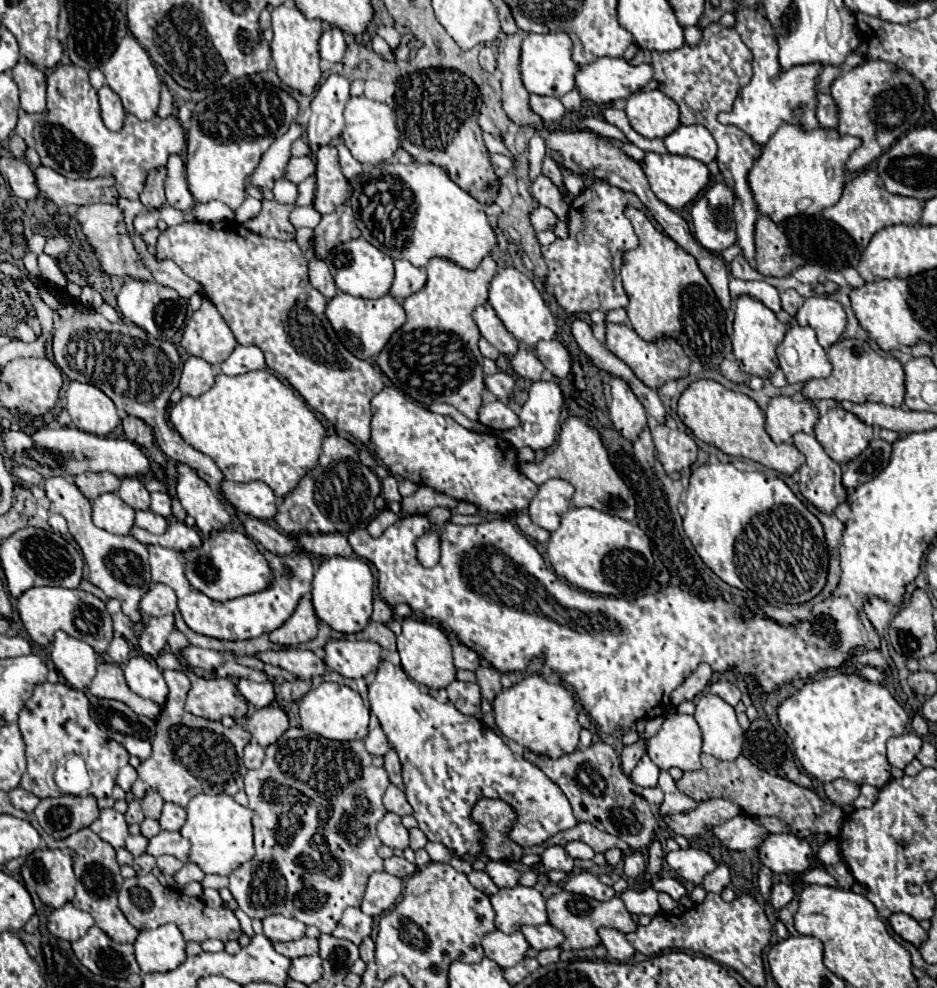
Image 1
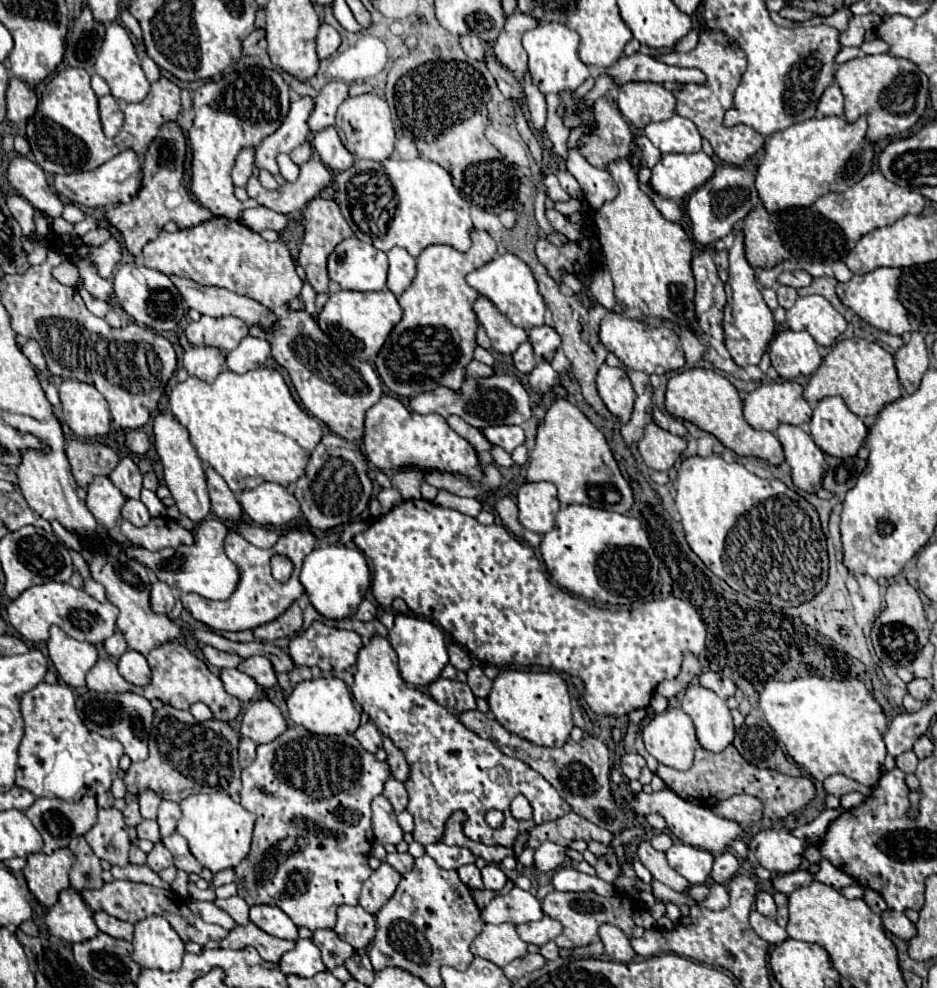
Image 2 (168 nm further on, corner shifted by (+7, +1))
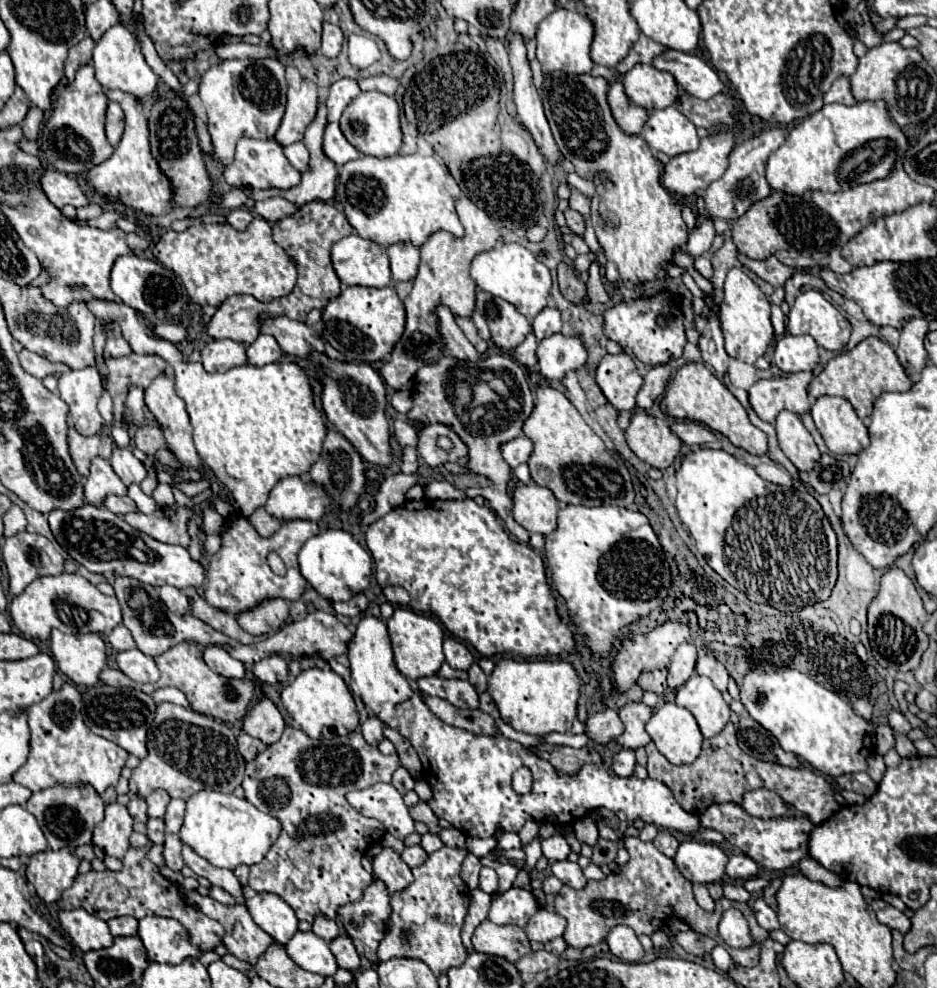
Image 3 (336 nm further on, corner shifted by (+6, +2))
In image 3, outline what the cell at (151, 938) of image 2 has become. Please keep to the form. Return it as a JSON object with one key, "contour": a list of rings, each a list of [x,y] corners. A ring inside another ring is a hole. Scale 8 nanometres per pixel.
{"contour":[[[146,916],[140,920],[138,936],[142,938],[152,962],[180,964],[184,958],[200,958],[204,950],[194,946],[188,938],[188,930],[172,918]]]}

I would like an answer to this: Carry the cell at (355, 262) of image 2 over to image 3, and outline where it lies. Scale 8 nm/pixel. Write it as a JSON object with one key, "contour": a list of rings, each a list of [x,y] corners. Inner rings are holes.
{"contour":[[[358,234],[346,236],[332,246],[332,264],[344,286],[390,286],[390,262],[386,248]]]}

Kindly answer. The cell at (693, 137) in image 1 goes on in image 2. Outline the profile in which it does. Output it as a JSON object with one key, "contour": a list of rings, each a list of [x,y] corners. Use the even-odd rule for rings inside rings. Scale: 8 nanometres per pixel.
{"contour":[[[673,115],[661,123],[649,123],[643,133],[661,153],[697,153],[701,149],[701,135],[695,123],[681,115]]]}

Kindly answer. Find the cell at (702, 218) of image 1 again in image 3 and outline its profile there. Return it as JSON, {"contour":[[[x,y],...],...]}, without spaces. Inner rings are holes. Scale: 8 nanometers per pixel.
{"contour":[[[764,128],[760,134],[740,142],[732,150],[730,166],[728,166],[726,174],[720,180],[712,182],[706,188],[706,194],[704,194],[706,210],[712,218],[718,216],[718,218],[724,218],[724,220],[736,220],[736,218],[744,216],[744,212],[756,200],[762,200],[762,198],[770,196],[772,188],[768,186],[768,180],[766,180],[766,160],[774,150],[778,150],[784,144],[786,134],[788,134],[786,128]]]}

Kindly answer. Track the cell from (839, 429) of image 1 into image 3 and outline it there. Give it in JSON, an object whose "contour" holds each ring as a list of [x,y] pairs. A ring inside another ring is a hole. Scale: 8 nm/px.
{"contour":[[[820,396],[810,412],[832,454],[860,454],[868,446],[868,430],[846,398]]]}

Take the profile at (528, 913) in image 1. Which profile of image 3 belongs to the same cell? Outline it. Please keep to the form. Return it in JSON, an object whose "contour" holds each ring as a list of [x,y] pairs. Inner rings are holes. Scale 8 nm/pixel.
{"contour":[[[512,886],[508,892],[504,892],[492,902],[488,918],[494,924],[514,924],[524,928],[532,914],[538,912],[538,908],[538,900],[532,896],[530,890]]]}

